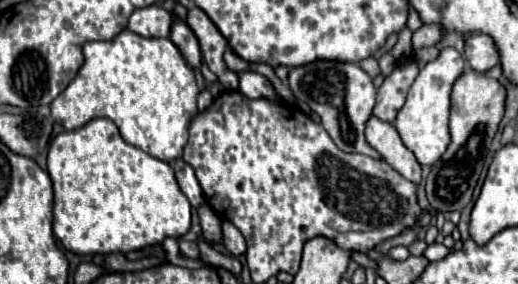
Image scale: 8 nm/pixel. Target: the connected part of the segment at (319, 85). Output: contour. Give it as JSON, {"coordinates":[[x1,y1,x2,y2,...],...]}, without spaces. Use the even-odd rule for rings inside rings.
{"coordinates":[[318,60,300,68,292,68,288,74,288,84,292,94,306,102,312,112,320,116,324,130,330,134,334,144,344,152,360,152,372,158,380,158,370,144,366,144,364,128,366,120,370,120,374,104,376,104,376,88,372,86,372,78,354,62,328,62]]}

